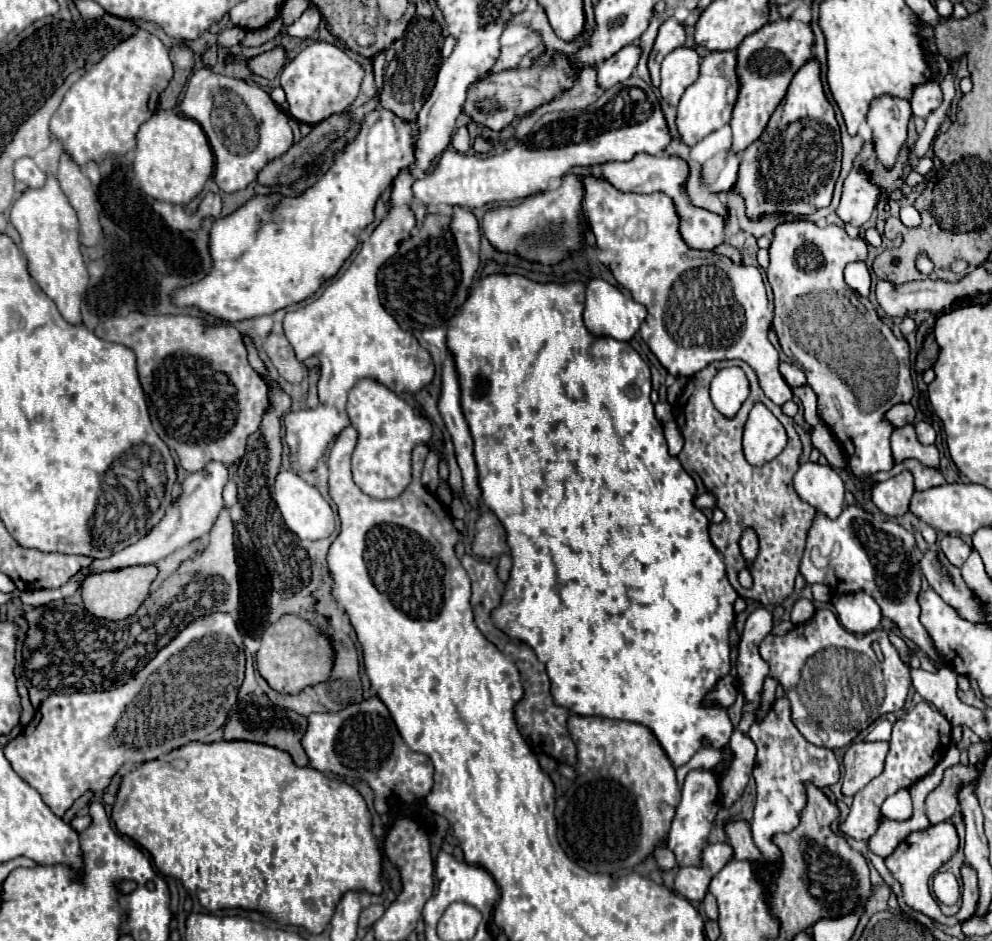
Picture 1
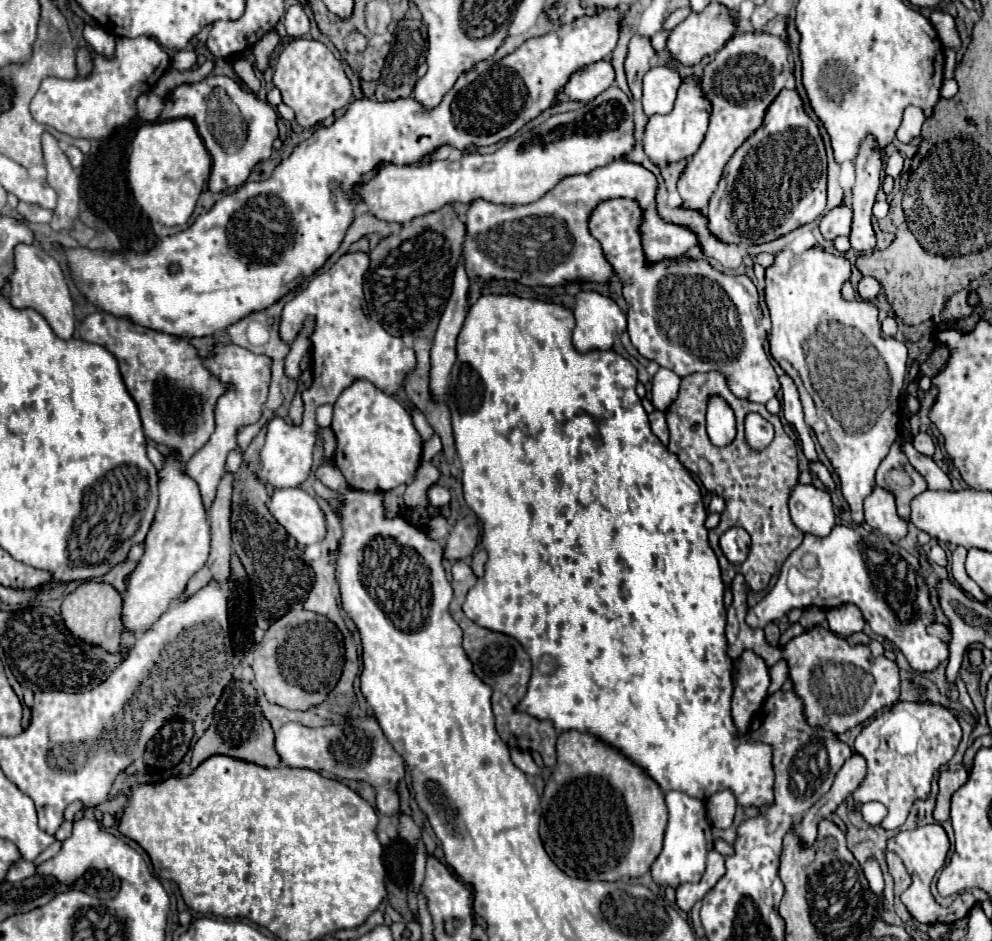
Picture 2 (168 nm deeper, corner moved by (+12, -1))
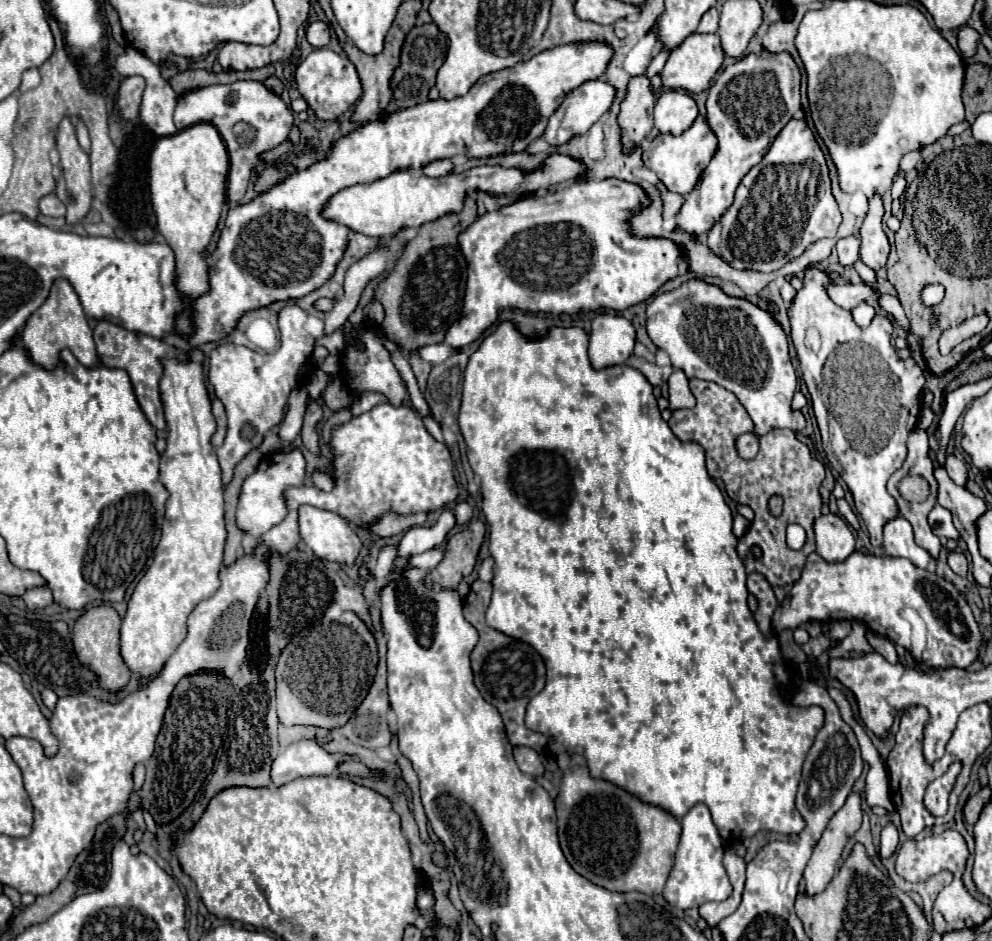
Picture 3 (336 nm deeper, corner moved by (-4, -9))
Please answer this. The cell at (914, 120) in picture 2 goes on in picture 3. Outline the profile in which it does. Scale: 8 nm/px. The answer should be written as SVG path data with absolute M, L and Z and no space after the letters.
M910 152L910 154L906 154L906 156L900 160L900 172L908 174L910 170L914 170L914 166L918 164L918 160L920 160L920 152Z

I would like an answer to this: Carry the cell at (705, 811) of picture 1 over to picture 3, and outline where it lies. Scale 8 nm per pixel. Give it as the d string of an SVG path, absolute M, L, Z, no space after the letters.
M696 804L680 820L680 824L682 824L682 836L680 836L680 844L676 852L676 864L664 888L666 902L674 908L688 910L688 908L698 908L706 902L726 900L732 894L732 884L722 866L722 854L724 854L726 844L716 832L716 826L710 818L708 808L704 804Z

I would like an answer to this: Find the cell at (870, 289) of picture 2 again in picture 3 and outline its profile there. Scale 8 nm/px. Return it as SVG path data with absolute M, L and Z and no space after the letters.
M838 282L828 284L826 286L826 292L828 292L828 296L830 296L832 302L836 302L838 306L842 306L846 310L856 308L868 296L876 296L878 294L868 284L838 284Z

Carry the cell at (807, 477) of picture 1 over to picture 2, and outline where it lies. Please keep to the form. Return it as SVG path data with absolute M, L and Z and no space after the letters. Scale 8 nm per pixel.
M798 482L790 492L788 506L790 506L794 524L802 532L812 532L816 536L828 536L828 532L836 524L836 516L832 510L832 498L826 488Z

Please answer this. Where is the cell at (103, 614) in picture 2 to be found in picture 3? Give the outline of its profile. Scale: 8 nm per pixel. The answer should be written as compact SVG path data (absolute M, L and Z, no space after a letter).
M94 606L86 610L72 628L72 644L78 660L96 674L98 686L108 690L110 694L120 692L130 680L130 670L120 656L120 622L122 620L114 608Z

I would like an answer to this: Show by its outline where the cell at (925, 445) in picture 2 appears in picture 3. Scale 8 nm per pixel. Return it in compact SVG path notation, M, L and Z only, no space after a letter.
M948 454L944 468L946 468L946 472L948 472L948 476L952 478L954 484L958 484L958 486L966 486L966 482L968 482L968 468L966 468L964 462L960 462L956 456Z

